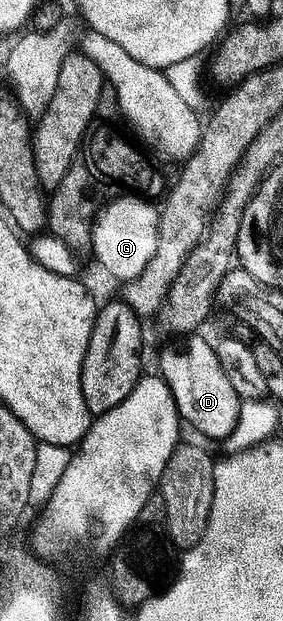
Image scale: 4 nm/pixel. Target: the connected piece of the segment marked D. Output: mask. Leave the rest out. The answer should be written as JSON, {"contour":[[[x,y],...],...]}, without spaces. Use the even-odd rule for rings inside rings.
{"contour":[[[196,334],[191,337],[169,342],[159,358],[159,374],[170,386],[180,417],[191,424],[201,435],[211,439],[226,441],[239,421],[241,401],[223,372],[223,367],[215,356],[214,345]]]}

